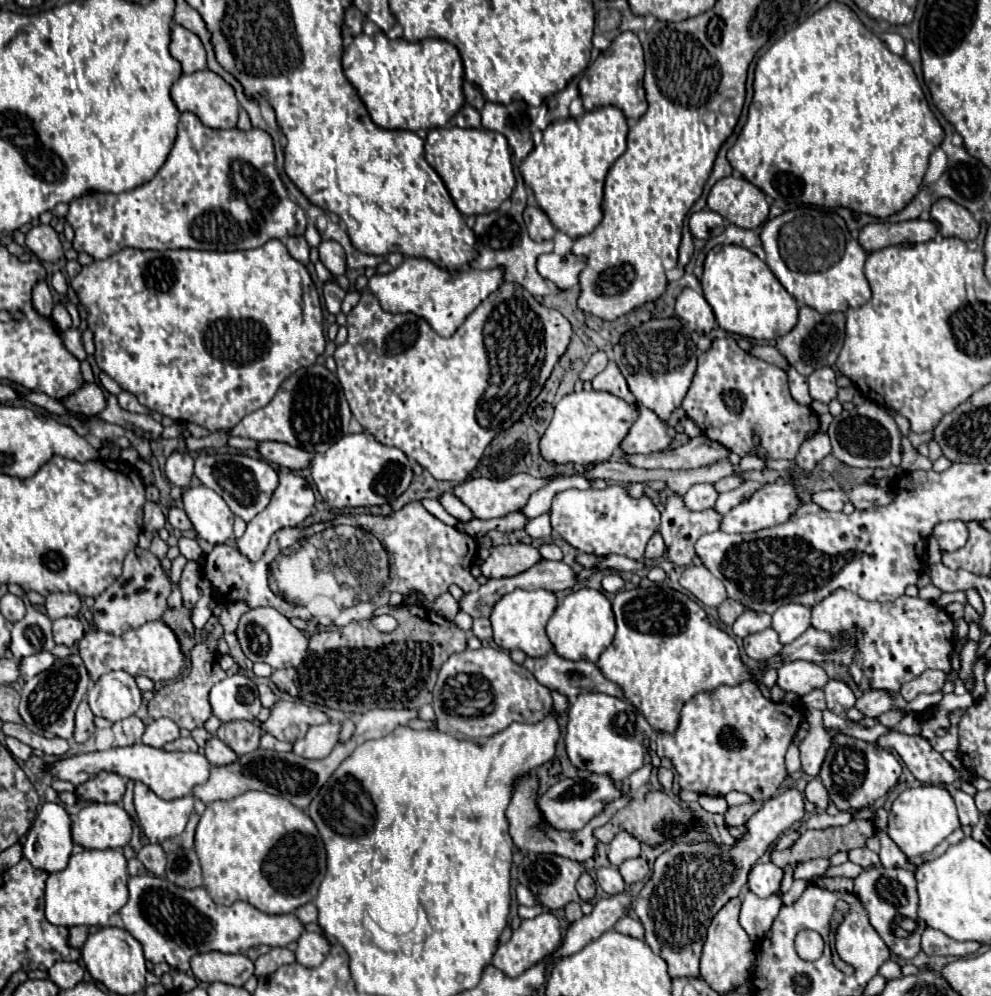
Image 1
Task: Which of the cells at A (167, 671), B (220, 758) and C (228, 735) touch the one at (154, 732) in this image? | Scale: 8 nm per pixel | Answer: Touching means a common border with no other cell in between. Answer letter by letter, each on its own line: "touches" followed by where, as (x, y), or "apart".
A: apart
B: apart
C: apart

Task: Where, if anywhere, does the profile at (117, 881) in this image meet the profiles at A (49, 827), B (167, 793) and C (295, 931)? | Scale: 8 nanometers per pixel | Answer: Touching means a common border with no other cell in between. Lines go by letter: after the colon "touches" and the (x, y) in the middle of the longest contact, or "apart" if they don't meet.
A: touches (61, 869)
B: apart
C: touches (127, 893)

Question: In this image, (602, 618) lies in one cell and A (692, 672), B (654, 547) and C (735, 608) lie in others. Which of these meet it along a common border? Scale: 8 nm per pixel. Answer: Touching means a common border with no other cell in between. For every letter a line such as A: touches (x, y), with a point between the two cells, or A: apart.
A: touches (615, 629)
B: apart
C: apart

